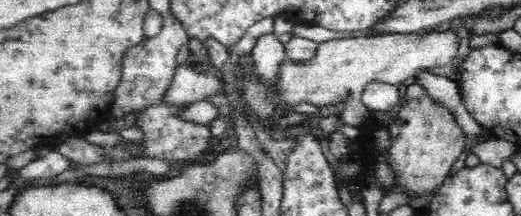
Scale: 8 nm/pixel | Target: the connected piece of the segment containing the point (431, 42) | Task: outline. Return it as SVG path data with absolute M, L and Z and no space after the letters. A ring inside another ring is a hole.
M446 30L440 33L430 35L418 35L418 32L410 33L389 33L378 36L348 37L343 39L332 39L318 44L315 56L307 62L294 62L290 58L284 58L281 61L275 86L268 88L260 82L252 56L242 56L240 58L240 67L242 67L244 80L242 82L241 93L245 101L246 109L254 116L268 122L270 117L278 111L280 107L288 105L290 108L300 105L300 103L313 103L316 106L334 105L336 103L345 103L345 108L340 117L348 125L356 127L362 121L368 119L367 110L362 106L362 93L364 87L372 81L381 81L390 85L397 85L414 76L416 71L426 68L435 68L451 63L454 57L460 53L458 51L458 35L452 30Z

